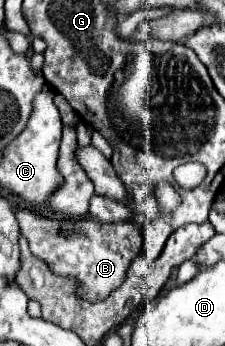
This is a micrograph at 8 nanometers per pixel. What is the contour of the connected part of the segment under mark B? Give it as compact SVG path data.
M22 207L16 209L16 219L20 223L20 233L30 243L32 255L50 265L52 273L72 277L76 281L78 297L92 303L104 301L126 281L128 267L144 243L142 225L136 225L134 221L120 221L112 225L100 225L100 221L92 221L92 217L90 221L64 221L42 217L40 213Z

